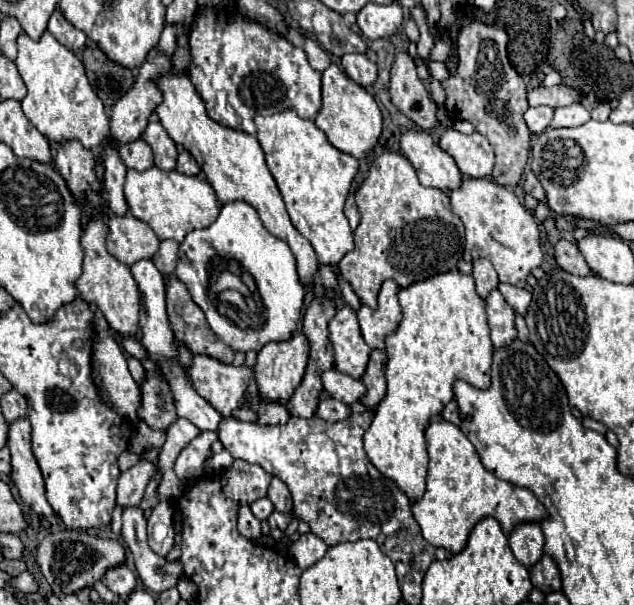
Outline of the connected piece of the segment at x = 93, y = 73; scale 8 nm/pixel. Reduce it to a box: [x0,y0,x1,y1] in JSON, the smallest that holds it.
[83,47,133,107]

